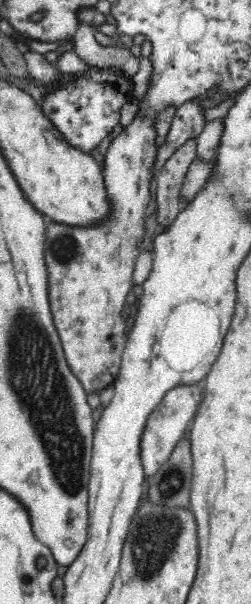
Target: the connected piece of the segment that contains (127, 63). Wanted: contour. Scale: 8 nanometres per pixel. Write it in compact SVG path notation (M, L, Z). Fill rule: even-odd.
M81 19L72 45L73 52L86 64L120 69L131 78L136 75L141 64L139 57L133 56L123 45L102 46L94 36L92 26Z

